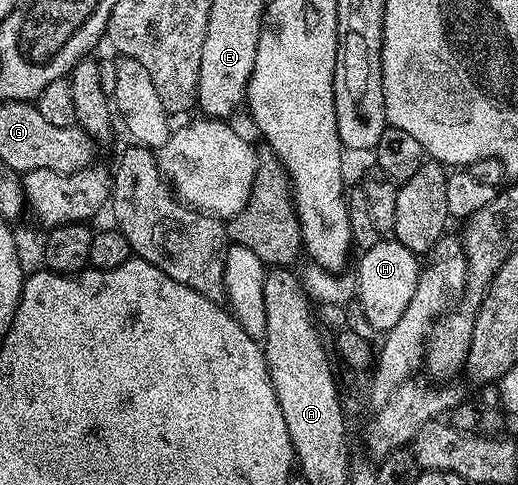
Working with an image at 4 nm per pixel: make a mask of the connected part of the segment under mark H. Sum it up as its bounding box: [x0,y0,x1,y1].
[356,237,420,333]

